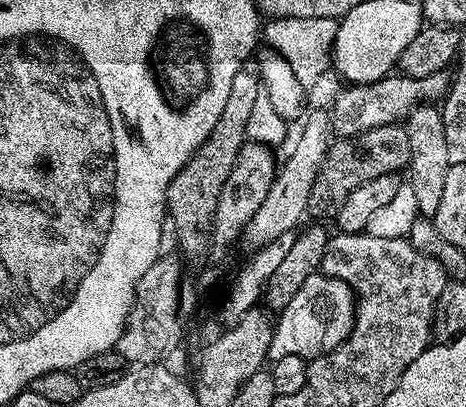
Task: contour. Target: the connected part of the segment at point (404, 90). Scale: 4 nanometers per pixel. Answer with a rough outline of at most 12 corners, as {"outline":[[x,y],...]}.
{"outline":[[447,71],[392,73],[348,86],[329,114],[336,136],[406,120],[446,96]]}

